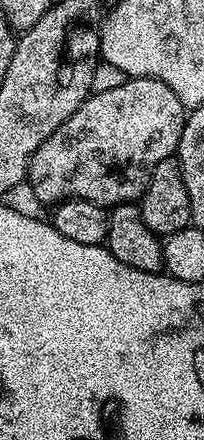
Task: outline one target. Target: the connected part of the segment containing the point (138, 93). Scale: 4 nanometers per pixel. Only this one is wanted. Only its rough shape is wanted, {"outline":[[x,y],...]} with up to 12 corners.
{"outline":[[159,78],[90,92],[33,152],[48,207],[140,202],[187,108]]}

